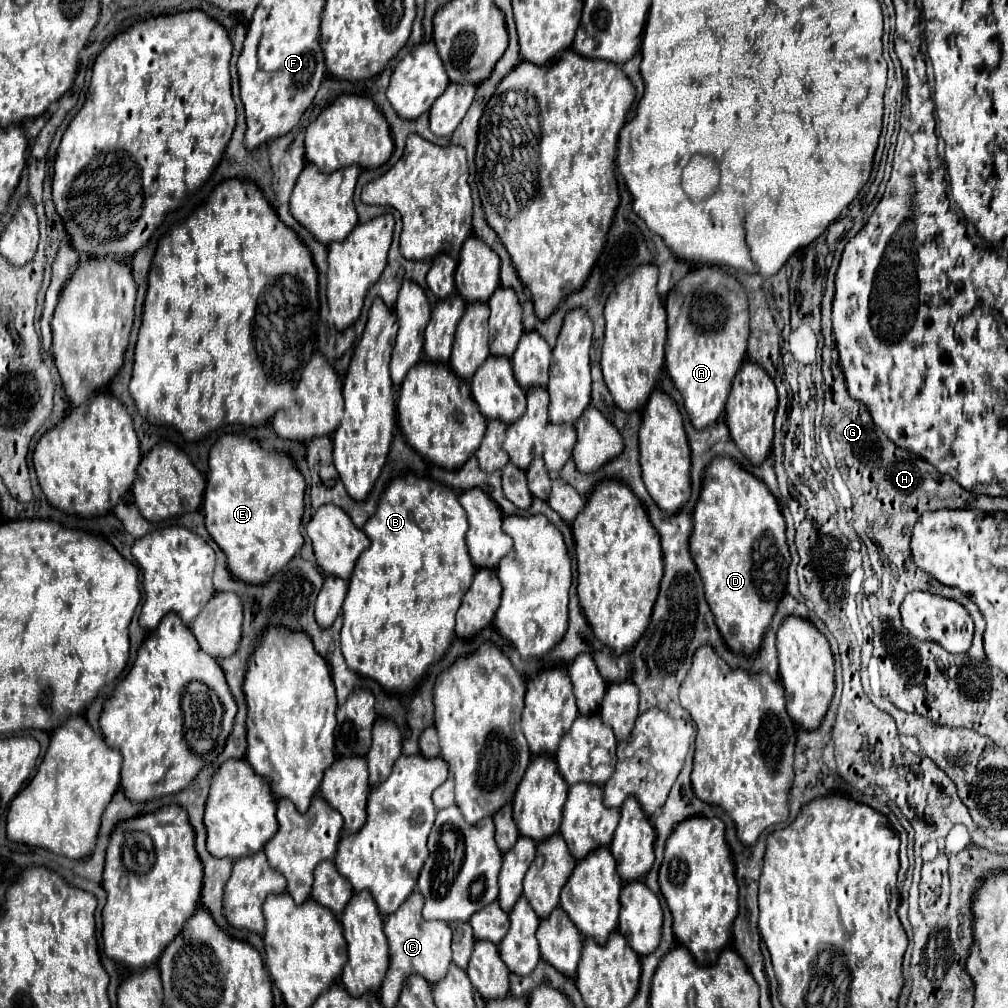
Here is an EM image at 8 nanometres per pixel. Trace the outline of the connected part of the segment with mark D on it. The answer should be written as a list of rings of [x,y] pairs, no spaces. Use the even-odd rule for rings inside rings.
[[[717,456],[705,468],[705,484],[693,512],[693,532],[689,538],[689,552],[697,564],[699,576],[705,584],[707,604],[715,616],[715,624],[725,644],[735,654],[753,654],[759,650],[763,634],[771,624],[775,608],[785,594],[787,566],[791,562],[785,544],[785,520],[779,504],[769,488],[753,474],[743,470],[733,458]]]

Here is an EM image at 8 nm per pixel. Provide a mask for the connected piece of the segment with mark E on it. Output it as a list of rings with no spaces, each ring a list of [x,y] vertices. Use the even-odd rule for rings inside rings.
[[[223,434],[209,452],[207,488],[203,496],[205,526],[227,556],[229,572],[247,582],[263,584],[279,572],[303,546],[299,532],[305,480],[291,454],[265,450],[257,440]]]

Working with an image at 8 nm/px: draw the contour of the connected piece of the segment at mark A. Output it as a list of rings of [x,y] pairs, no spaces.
[[[703,266],[689,272],[683,280],[675,284],[675,288],[669,292],[665,300],[665,310],[667,310],[667,324],[669,324],[669,336],[665,346],[665,368],[675,388],[681,392],[685,400],[685,410],[691,418],[691,424],[697,430],[703,430],[715,424],[717,418],[723,414],[731,382],[737,370],[741,368],[741,362],[745,360],[747,338],[749,338],[747,296],[741,284],[733,276],[727,276],[717,266]]]

